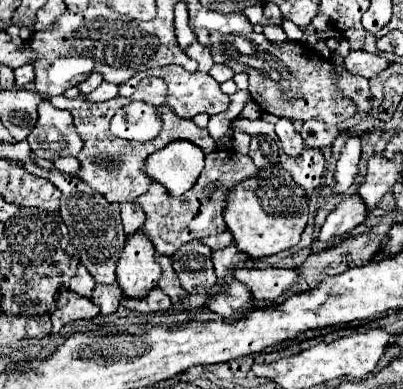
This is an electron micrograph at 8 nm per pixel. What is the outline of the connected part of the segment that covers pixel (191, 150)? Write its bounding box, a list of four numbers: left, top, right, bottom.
[143,140,205,196]

